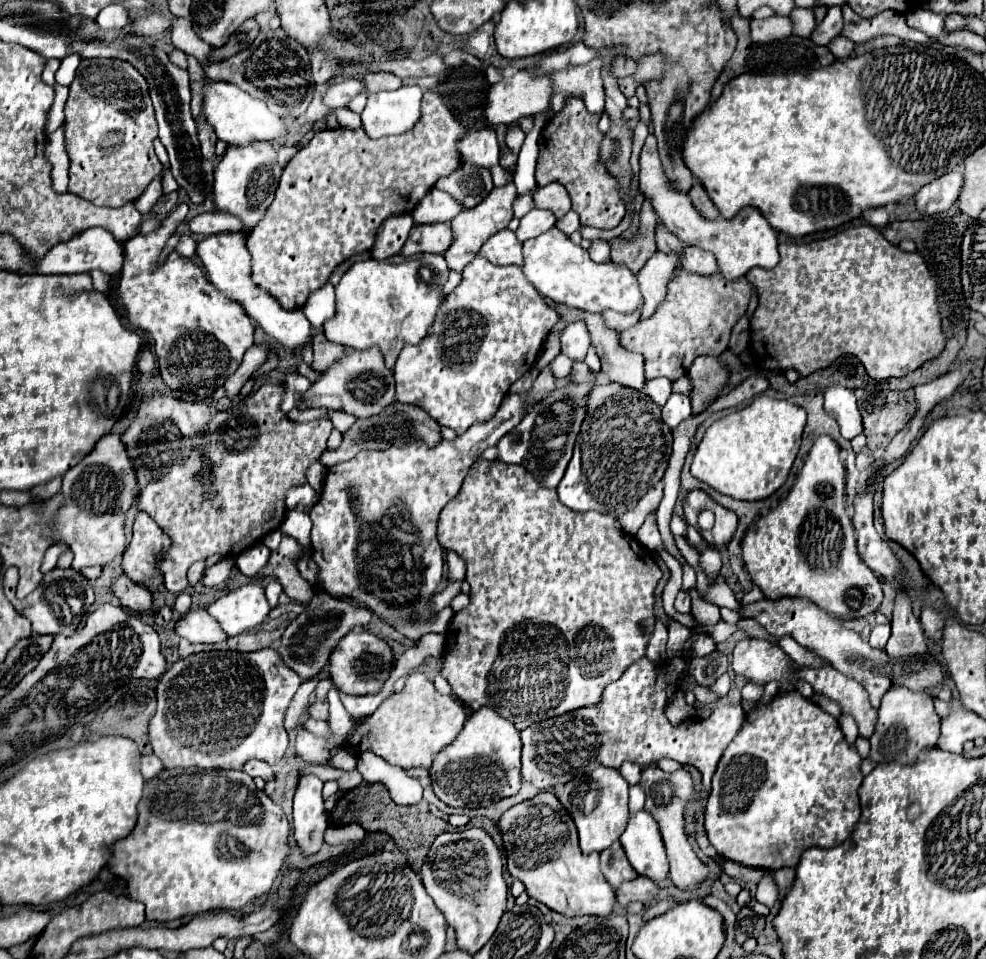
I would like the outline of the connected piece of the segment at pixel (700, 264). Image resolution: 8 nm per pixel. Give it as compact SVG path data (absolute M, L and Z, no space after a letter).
M684 246L684 254L682 254L682 266L690 272L698 272L698 274L714 274L718 272L716 260L710 252L696 248L696 246Z

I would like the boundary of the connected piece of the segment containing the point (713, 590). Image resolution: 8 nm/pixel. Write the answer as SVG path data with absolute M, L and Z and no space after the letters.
M718 578L718 582L714 582L706 594L700 594L702 600L706 602L712 602L712 604L718 604L718 606L726 606L730 610L738 610L740 604L736 602L736 598L732 596L732 590L730 586L724 582L724 578Z

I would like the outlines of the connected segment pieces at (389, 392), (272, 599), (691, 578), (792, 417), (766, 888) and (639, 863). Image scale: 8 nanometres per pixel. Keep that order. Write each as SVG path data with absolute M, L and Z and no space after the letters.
M374 346L368 350L346 350L340 360L336 360L304 394L304 398L298 400L298 408L330 408L340 410L346 414L352 414L356 418L366 418L382 412L382 408L390 406L396 400L394 394L394 374L392 370L386 370L382 352Z
M270 582L270 584L266 586L266 598L268 598L268 604L270 604L272 608L278 606L278 596L280 596L280 594L282 594L280 582Z
M684 564L682 568L684 568L684 582L682 582L682 588L684 588L684 592L690 592L690 590L696 588L696 572L694 572L694 568L688 566L688 564Z
M758 396L750 406L716 420L692 460L692 476L736 500L764 500L788 478L800 448L806 410L786 400Z
M772 872L764 874L764 876L760 878L760 882L758 882L756 900L772 908L774 902L778 900L778 896L780 896L780 892L778 892L778 886L776 886L776 882L774 882L774 874L772 874Z
M640 810L630 816L620 842L638 876L662 882L668 876L668 860L654 818Z

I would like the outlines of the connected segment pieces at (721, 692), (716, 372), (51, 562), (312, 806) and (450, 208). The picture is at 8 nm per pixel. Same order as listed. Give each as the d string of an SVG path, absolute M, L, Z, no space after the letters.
M722 674L712 686L710 686L710 692L714 692L716 696L726 696L728 694L728 690L730 690L730 676L728 674Z
M700 356L690 366L688 376L694 386L690 398L692 398L692 414L696 416L700 414L700 410L704 410L708 404L712 404L720 396L722 386L728 378L728 370L720 364L718 358Z
M50 546L50 548L46 550L46 554L44 554L44 560L42 560L42 572L48 572L50 568L54 568L58 556L60 556L64 550L66 550L66 546Z
M314 774L302 776L300 780L294 796L294 840L304 856L312 856L322 848L324 832L328 828L322 800L324 782Z
M432 188L410 214L416 224L434 224L450 222L458 212L462 212L462 204L458 204L450 194Z

